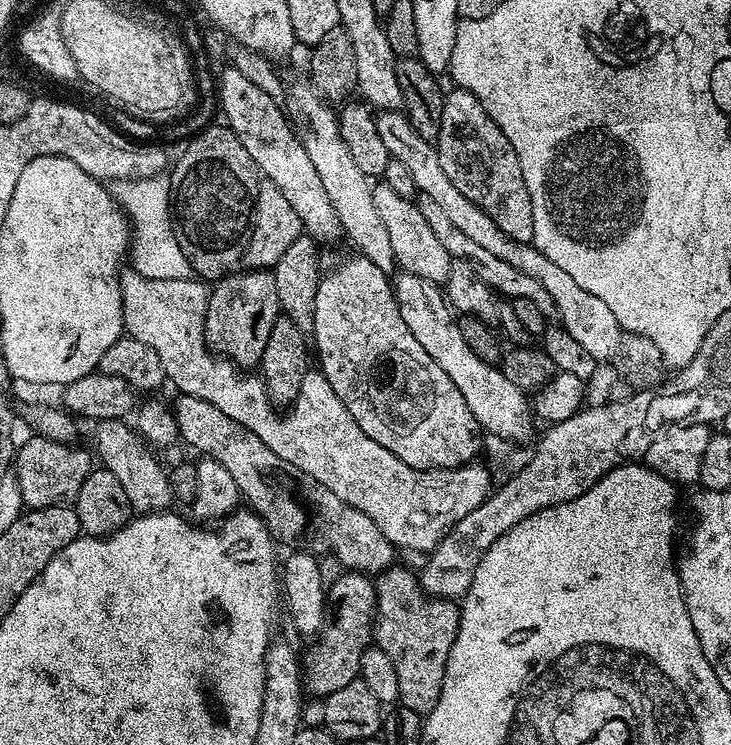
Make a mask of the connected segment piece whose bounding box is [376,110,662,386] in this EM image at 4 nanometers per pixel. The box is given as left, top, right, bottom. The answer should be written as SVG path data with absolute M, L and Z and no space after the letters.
M381 111L376 116L376 125L389 157L406 166L407 172L414 178L417 193L431 198L450 217L450 222L454 222L454 226L466 234L466 238L471 238L488 253L494 254L494 258L502 258L502 262L510 262L510 266L522 270L522 274L530 274L530 278L535 278L554 298L559 327L566 329L570 338L576 339L584 347L586 354L593 356L601 365L613 364L623 379L637 385L652 386L661 379L662 357L654 342L645 336L626 331L618 318L614 318L614 310L610 310L602 298L594 298L590 290L582 290L582 286L578 286L578 282L574 282L566 270L561 270L554 262L550 262L550 258L546 258L546 254L539 252L531 242L523 244L510 238L496 225L494 218L490 218L482 209L474 206L470 198L459 193L454 182L446 178L442 166L438 166L435 143L423 139L403 111Z

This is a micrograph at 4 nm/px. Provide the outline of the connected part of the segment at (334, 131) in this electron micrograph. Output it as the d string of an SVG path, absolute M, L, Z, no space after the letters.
M308 82L296 84L293 88L291 86L286 104L301 118L296 122L300 141L306 154L310 154L310 162L314 162L314 170L318 170L318 178L322 178L322 187L326 190L327 197L330 202L334 202L341 233L346 240L348 236L349 242L356 247L353 249L359 255L370 258L370 262L374 262L378 270L391 273L397 267L397 262L394 249L390 247L386 226L383 225L382 218L378 218L378 210L374 206L373 185L369 177L358 170L354 158L350 158L350 150L346 150L346 142L342 142L340 121L333 105L323 100Z

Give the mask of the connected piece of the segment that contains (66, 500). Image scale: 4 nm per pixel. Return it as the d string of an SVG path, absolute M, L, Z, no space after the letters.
M32 434L21 448L19 445L15 449L14 475L21 490L21 502L25 509L68 506L75 501L78 490L82 490L82 482L86 482L93 470L94 456L87 447L72 447L76 446Z

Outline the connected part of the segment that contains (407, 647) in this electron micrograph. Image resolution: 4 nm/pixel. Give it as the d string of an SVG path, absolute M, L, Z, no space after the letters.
M393 566L391 568L387 568L385 572L381 572L375 577L374 585L376 588L376 619L374 621L374 644L375 647L382 650L382 654L386 654L386 658L390 658L390 662L394 662L394 670L398 674L398 690L400 691L399 703L406 710L414 710L414 714L418 714L423 718L430 714L430 710L434 710L434 706L438 706L438 694L442 694L442 682L444 681L446 662L450 658L450 646L454 646L454 638L460 629L460 609L457 601L442 600L439 596L434 596L425 592L420 586L420 581L416 572L411 572L411 570L408 568L400 567L401 566Z

